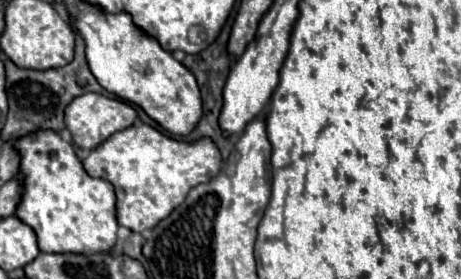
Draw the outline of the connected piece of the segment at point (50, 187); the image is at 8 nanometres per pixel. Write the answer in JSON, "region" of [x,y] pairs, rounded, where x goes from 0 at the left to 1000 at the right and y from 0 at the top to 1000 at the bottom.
{"region":[[[82,470],[69,491],[39,498],[39,541],[48,541],[48,599],[43,627],[52,634],[56,685],[35,749],[35,778],[74,821],[82,842],[82,885],[91,907],[243,907],[256,864],[256,785],[252,785],[252,699],[247,670],[234,649],[195,634],[178,577],[161,548],[161,520],[143,505],[134,484],[117,484],[117,470]]]}

